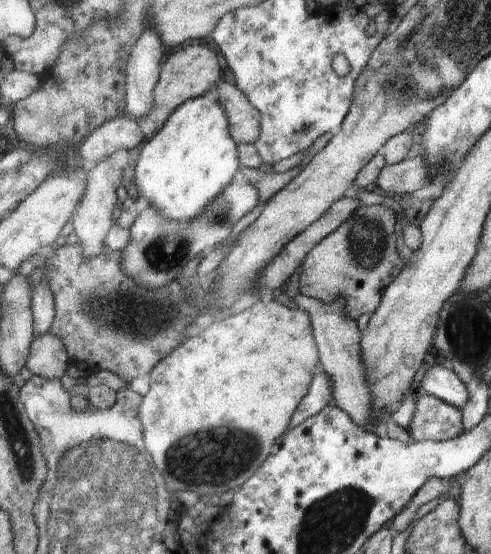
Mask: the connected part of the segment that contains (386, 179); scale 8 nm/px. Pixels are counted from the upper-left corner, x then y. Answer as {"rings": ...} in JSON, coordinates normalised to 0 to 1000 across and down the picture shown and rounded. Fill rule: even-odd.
{"rings":[[[853,278],[843,289],[823,287],[800,298],[784,298],[762,330],[762,339],[813,359],[825,350],[849,352],[849,345],[868,330],[874,330],[868,301]]]}

